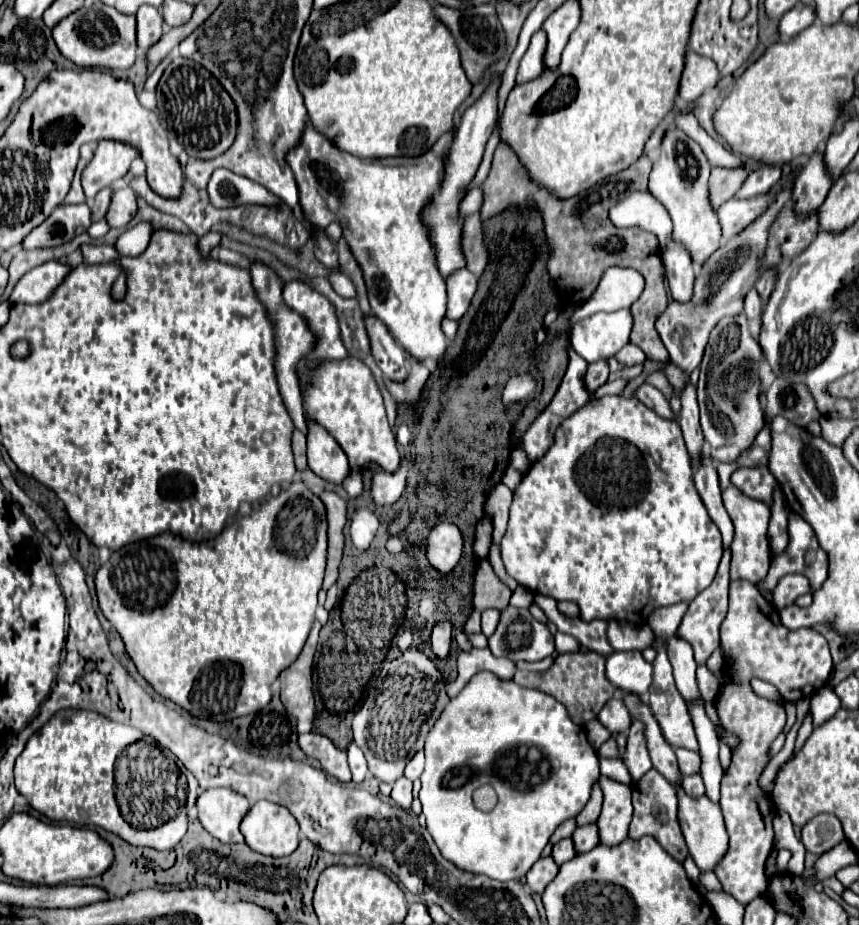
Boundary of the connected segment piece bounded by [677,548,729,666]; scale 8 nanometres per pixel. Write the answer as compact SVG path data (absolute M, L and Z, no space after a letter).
M729 548L725 550L719 570L713 578L713 584L709 584L709 588L705 592L699 592L693 602L689 602L689 608L683 616L683 622L677 630L679 636L683 636L695 650L695 660L697 664L705 664L705 660L711 656L711 652L715 648L719 648L719 624L723 622L725 614L727 614L727 588L729 588Z

